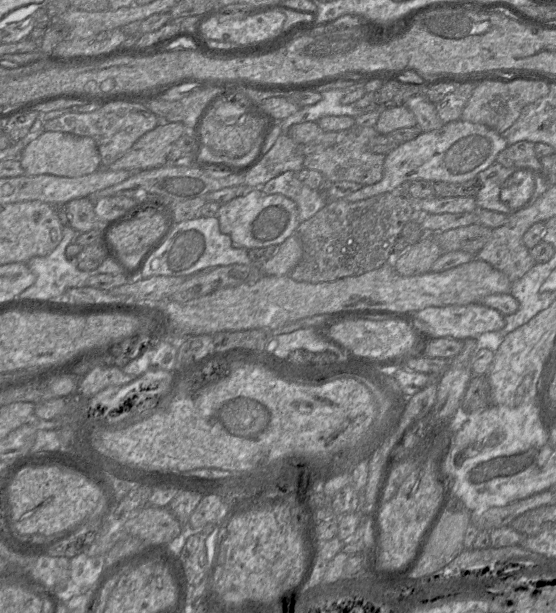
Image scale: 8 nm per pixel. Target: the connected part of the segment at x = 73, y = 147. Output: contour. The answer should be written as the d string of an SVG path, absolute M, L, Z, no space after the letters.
M42 131L36 139L24 147L19 161L24 169L24 175L80 177L91 174L101 167L101 157L92 138L55 131Z

